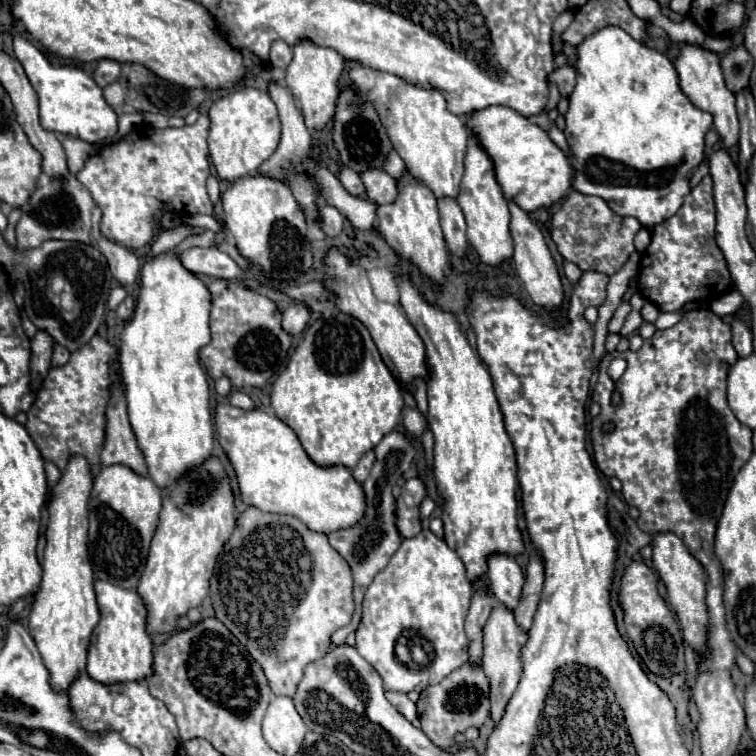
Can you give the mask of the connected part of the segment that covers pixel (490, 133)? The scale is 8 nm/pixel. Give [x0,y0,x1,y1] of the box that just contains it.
[467,107,575,213]

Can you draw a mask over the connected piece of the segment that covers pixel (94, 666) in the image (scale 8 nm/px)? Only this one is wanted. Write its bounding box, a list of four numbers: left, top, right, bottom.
[85,579,153,685]

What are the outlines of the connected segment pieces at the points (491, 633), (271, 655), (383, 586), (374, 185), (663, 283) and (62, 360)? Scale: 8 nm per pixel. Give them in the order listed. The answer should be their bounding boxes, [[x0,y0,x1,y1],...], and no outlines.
[[483,605,527,721],[211,507,353,697],[357,527,471,691],[361,169,397,203],[637,175,733,313],[51,345,69,367]]

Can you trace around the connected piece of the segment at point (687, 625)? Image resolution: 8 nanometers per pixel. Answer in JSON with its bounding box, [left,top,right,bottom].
[653,531,707,655]

